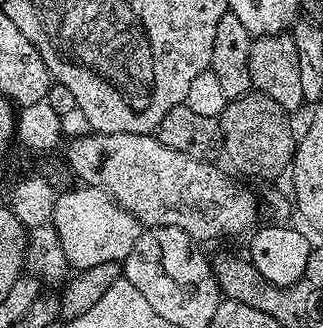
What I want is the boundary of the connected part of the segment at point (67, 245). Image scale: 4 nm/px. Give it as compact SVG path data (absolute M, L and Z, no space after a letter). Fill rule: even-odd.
M90 187L78 188L68 193L60 192L56 196L50 220L59 236L59 246L65 251L68 266L80 271L99 263L123 262L140 235L139 221L132 213L120 207L110 193Z

